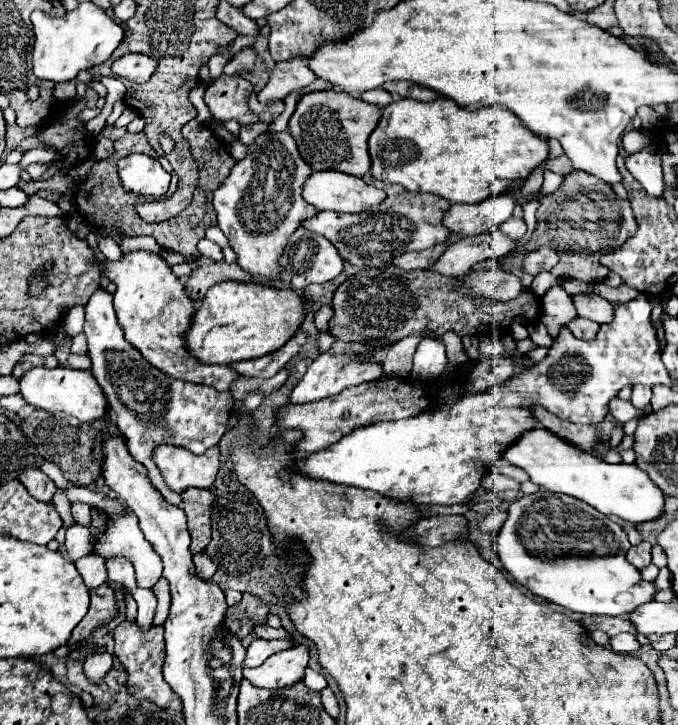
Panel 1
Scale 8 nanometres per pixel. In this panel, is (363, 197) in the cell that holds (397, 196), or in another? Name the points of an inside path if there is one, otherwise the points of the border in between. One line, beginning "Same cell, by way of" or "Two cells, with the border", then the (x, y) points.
Two cells, with the border (326, 211), (358, 214), (370, 210), (374, 205), (382, 203), (387, 197), (383, 188), (374, 187), (369, 182), (365, 182), (363, 178)

